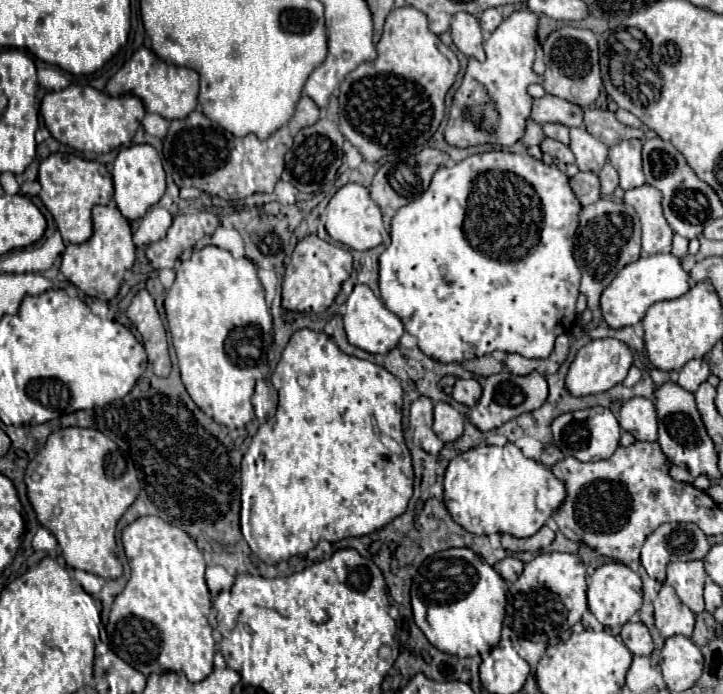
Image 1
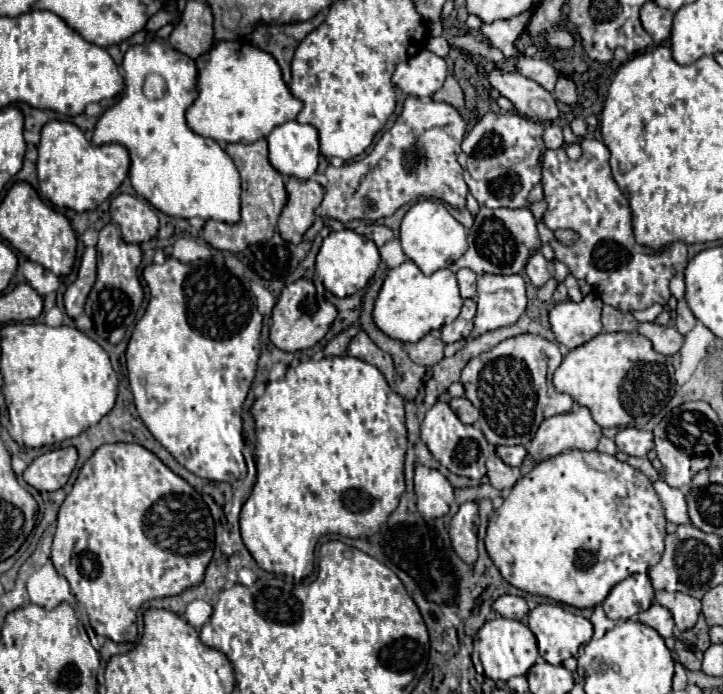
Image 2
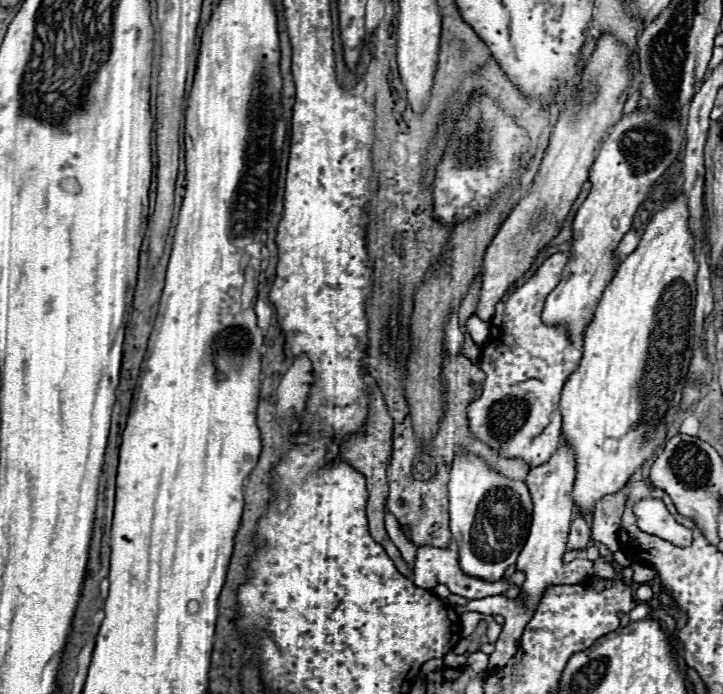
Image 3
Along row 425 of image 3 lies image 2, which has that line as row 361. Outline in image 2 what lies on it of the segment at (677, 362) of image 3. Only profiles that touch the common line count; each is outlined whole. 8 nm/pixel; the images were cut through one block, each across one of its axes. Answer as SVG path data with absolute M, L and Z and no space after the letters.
M602 332L590 342L570 350L554 372L554 386L558 392L570 394L576 404L586 406L602 428L640 428L658 414L676 392L670 358L658 354L646 336L632 332Z

